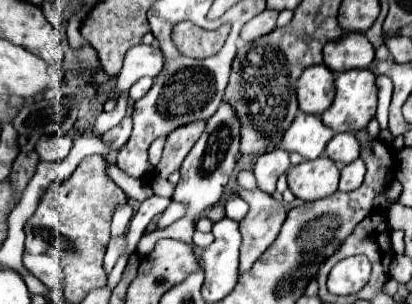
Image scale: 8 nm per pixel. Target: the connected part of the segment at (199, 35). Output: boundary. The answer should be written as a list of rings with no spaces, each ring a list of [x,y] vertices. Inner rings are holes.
[[[178,23],[174,27],[174,33],[172,33],[172,39],[176,43],[176,47],[186,55],[186,57],[196,57],[196,59],[202,59],[202,57],[210,57],[214,53],[218,53],[226,41],[230,33],[230,23],[222,25],[220,29],[214,29],[214,31],[206,31],[194,23]]]

